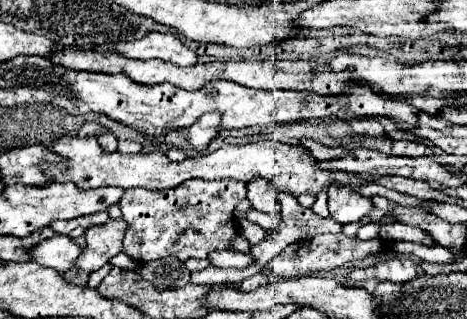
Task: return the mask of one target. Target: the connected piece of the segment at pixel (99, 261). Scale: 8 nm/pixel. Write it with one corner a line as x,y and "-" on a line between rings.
123,218
109,220
107,224
101,224
101,226
91,226
85,232
85,246
79,258
75,260
75,268
93,272
93,270
99,270
103,264
107,264
109,258
123,252
125,230
127,230
127,224
123,222

